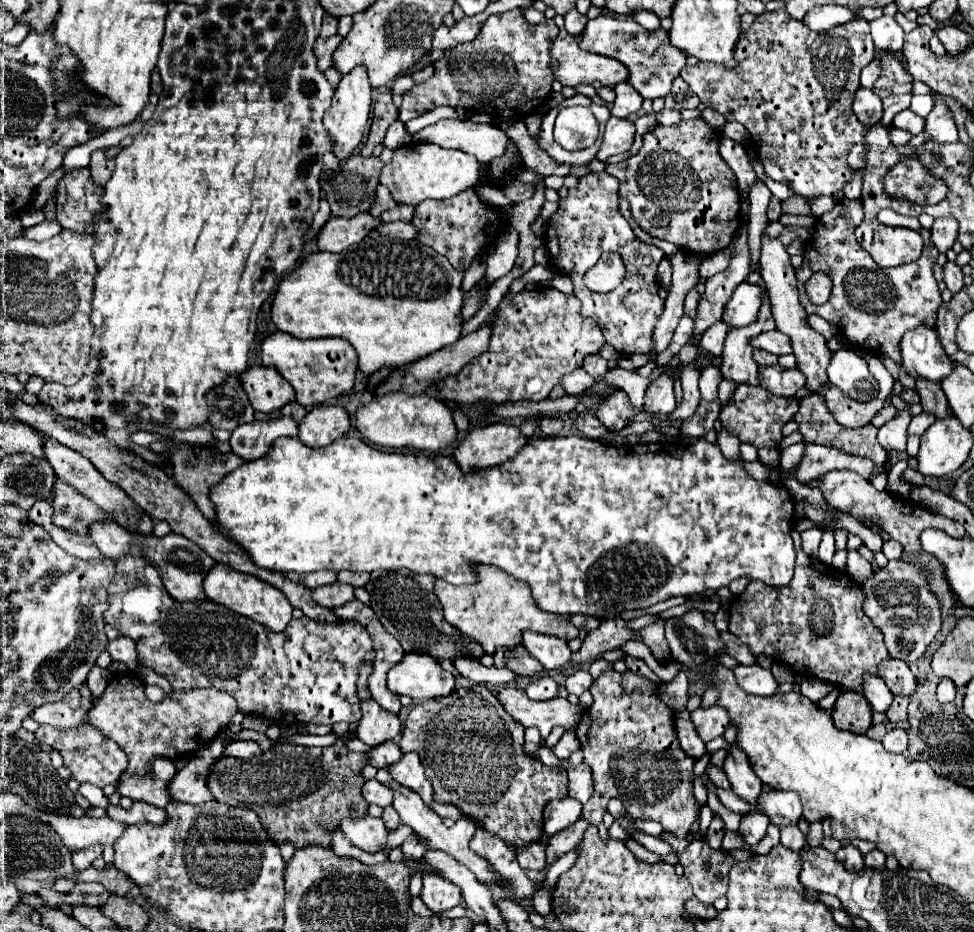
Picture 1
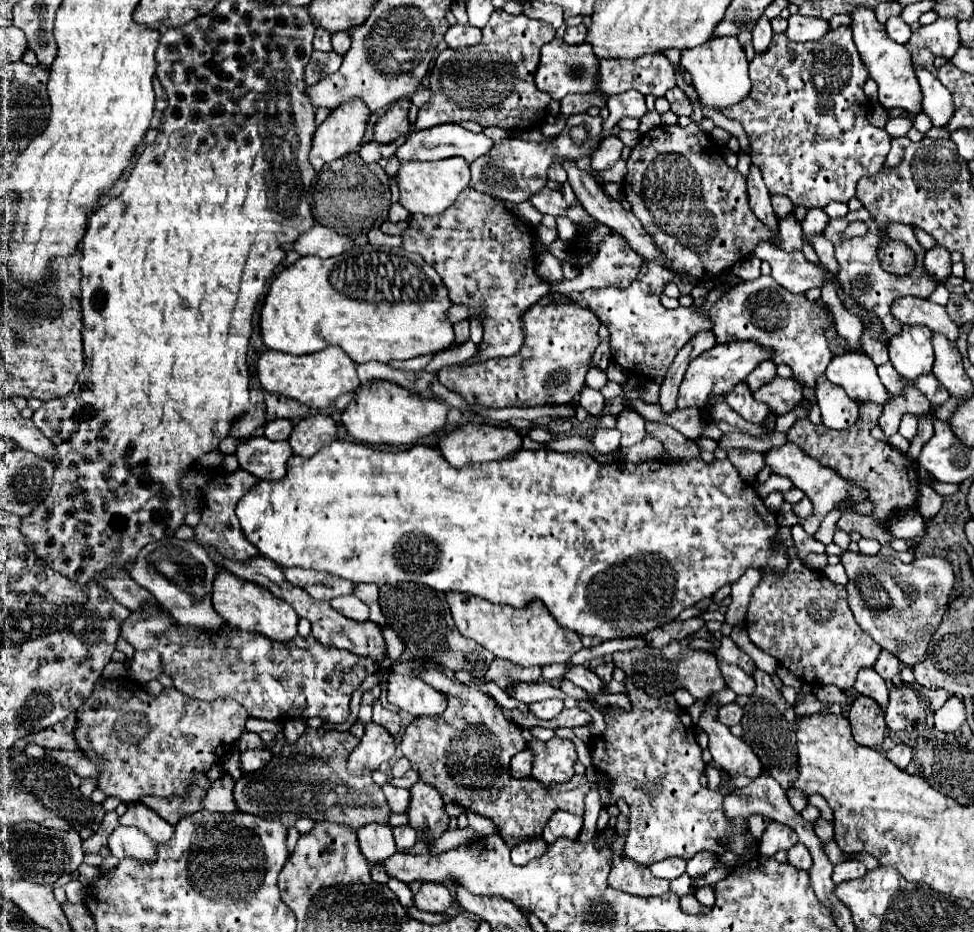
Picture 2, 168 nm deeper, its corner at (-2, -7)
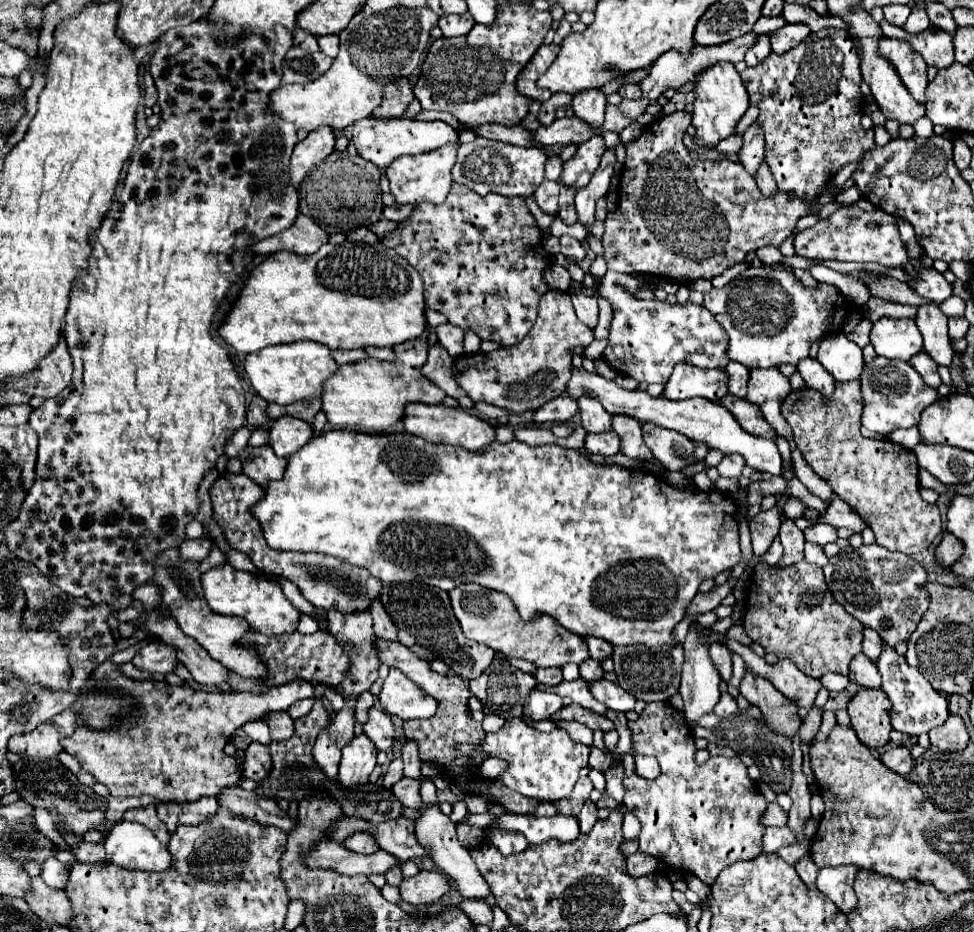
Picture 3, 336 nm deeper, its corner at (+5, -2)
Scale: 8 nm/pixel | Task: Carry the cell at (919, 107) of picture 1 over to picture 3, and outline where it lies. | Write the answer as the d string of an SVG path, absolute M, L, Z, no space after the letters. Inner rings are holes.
M924 116L924 118L920 118L916 124L914 124L914 130L916 130L916 136L920 136L920 138L930 138L930 136L934 136L934 130L932 130L934 126L932 126L932 122Z

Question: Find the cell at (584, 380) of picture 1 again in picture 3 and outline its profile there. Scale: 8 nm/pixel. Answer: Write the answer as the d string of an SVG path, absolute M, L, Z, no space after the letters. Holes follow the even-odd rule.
M584 396L578 400L580 406L580 420L582 420L582 428L588 434L600 434L600 432L608 432L612 430L612 414L608 414L600 402Z

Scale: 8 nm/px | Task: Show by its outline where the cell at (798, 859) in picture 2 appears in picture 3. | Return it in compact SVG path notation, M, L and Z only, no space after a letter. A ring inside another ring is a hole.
M806 856L796 864L796 872L802 878L804 884L814 884L816 882L816 874L818 874L818 866Z

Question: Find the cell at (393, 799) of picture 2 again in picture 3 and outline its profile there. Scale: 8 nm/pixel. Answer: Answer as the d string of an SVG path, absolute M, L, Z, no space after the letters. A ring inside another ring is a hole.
M402 778L402 780L392 788L392 794L396 794L396 798L400 798L406 808L420 808L420 806L422 806L420 782L422 782L422 780L418 780L418 778Z

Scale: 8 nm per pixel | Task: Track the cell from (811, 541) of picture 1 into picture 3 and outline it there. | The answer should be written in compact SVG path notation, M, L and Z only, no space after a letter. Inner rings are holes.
M818 522L814 528L808 530L808 540L816 542L816 544L828 544L828 542L836 542L838 540L838 528L832 526L832 524L824 524L824 522Z

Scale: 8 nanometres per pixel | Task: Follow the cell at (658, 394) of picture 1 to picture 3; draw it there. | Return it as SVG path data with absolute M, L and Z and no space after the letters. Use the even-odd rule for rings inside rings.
M686 362L676 364L668 384L664 386L664 396L672 400L684 398L708 398L712 402L720 402L720 398L728 392L724 370L704 370Z

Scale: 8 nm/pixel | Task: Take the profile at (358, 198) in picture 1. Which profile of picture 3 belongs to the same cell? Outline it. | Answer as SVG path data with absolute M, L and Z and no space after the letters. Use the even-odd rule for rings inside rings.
M332 152L324 162L320 162L316 168L312 168L302 186L300 186L300 212L310 216L312 220L316 220L320 226L324 226L324 230L328 230L330 234L334 232L350 232L358 226L370 226L372 222L378 222L382 218L382 192L380 192L380 168L372 166L372 162L356 156L350 156L348 152Z

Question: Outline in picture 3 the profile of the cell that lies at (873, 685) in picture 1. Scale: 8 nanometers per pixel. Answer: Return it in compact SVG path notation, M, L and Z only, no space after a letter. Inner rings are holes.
M862 652L852 658L848 678L864 688L880 688L880 672L876 670L876 664Z

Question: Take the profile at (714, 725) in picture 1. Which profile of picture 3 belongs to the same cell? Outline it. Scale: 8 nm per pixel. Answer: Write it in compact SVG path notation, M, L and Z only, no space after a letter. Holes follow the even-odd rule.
M722 694L720 700L718 700L718 704L716 704L716 708L714 708L714 714L716 714L718 718L728 718L728 716L732 716L732 714L736 714L736 712L738 712L736 700L734 700L730 694Z

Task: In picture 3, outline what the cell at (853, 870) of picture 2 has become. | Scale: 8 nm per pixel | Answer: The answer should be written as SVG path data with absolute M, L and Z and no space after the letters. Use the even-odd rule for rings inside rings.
M856 866L820 868L816 888L820 888L820 892L828 896L842 914L850 914L858 904L858 898L852 890L856 872L858 872Z

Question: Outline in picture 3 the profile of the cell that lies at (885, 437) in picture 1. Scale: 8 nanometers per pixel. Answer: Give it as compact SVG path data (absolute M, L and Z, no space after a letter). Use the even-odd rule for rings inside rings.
M874 356L870 364L864 366L860 374L862 384L862 426L878 434L890 434L898 428L918 426L920 414L926 406L938 400L938 390L924 384L920 374L908 362L896 362L890 358Z

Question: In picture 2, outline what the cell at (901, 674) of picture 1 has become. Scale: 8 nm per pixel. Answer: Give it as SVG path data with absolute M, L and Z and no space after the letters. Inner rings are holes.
M881 651L875 667L873 667L887 683L891 683L899 673L901 673L901 663L899 659L895 659L895 655L891 655L889 651Z

